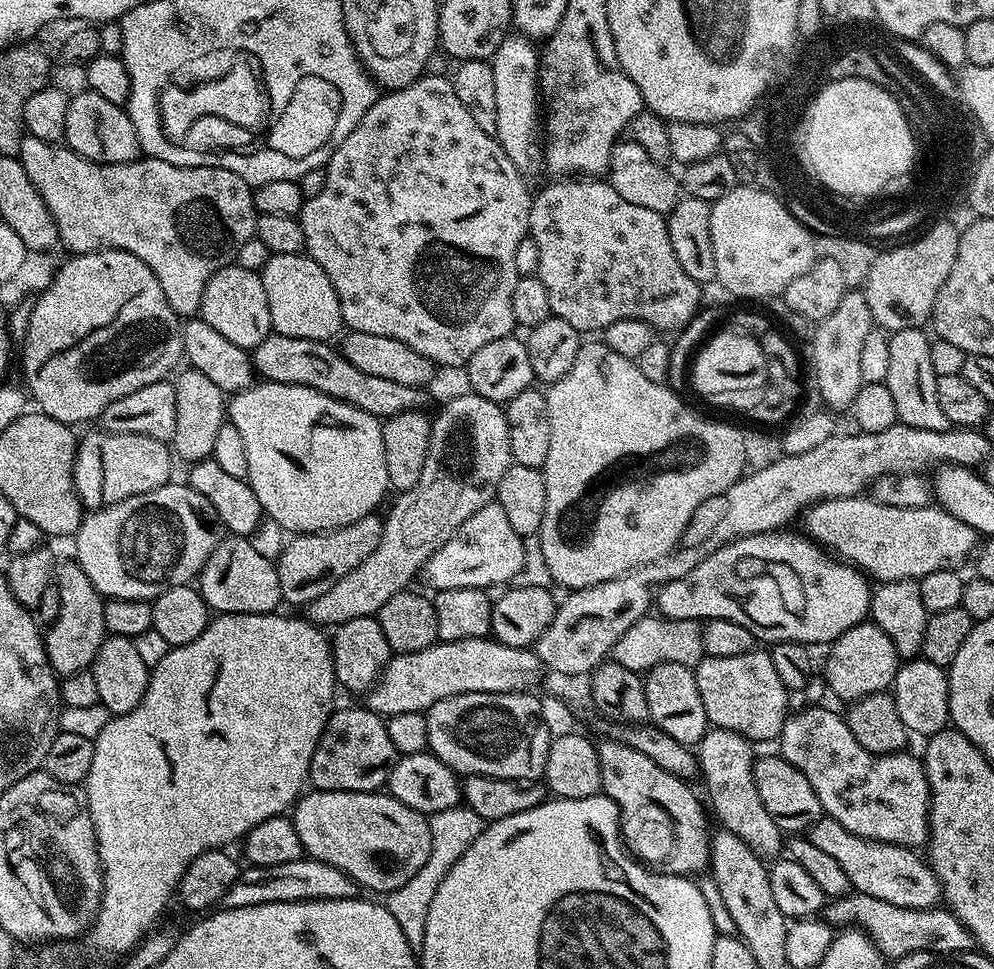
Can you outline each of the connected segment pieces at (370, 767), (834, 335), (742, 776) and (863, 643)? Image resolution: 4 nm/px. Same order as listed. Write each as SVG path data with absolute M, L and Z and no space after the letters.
M366 706L337 707L322 730L322 738L318 738L308 780L313 789L322 792L378 792L387 785L397 759L394 742L386 734L385 717Z
M849 290L845 292L842 302L838 302L838 310L815 325L816 333L812 336L812 372L816 375L816 388L825 400L827 407L851 409L854 398L858 394L862 378L862 342L866 342L866 334L874 330L874 321L866 306L863 291Z
M709 727L698 745L698 770L702 776L704 774L704 784L708 787L707 803L711 815L720 819L719 827L742 838L742 842L746 842L754 854L762 858L776 858L785 847L786 836L780 831L770 810L762 806L758 786L754 786L752 748L753 741L742 734L734 734L734 730Z
M865 622L846 630L846 634L832 641L827 652L822 675L828 684L829 693L844 700L843 702L861 700L863 696L875 692L888 692L896 679L898 657L894 650L894 642L886 638L886 634L877 624Z

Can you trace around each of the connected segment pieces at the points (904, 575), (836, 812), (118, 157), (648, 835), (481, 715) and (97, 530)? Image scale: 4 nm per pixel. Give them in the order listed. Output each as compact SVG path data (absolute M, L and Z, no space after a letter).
M863 495L843 496L813 504L803 513L803 520L805 528L803 531L821 548L831 550L839 559L860 569L876 582L885 580L919 581L920 577L926 574L934 574L934 570L959 569L960 564L966 563L967 560L969 563L970 557L978 548L976 531L970 526L966 526L966 522L954 518L945 508L939 506L899 508L880 504Z
M804 706L801 712L793 711L784 721L778 737L779 755L783 756L790 766L806 774L806 782L814 786L818 794L821 809L830 818L842 822L850 834L870 838L878 842L901 844L903 848L919 849L928 843L928 809L932 795L928 789L928 779L924 761L919 755L911 756L911 751L874 754L850 734L850 726L843 715L831 712L825 706Z
M81 90L77 96L73 95L69 99L66 110L64 140L67 147L73 148L79 156L95 164L121 164L137 159L142 152L142 139L136 133L137 121L127 114L121 105L106 102L102 94Z
M619 738L599 741L596 753L602 774L600 786L603 795L612 799L620 808L620 834L629 853L651 871L663 872L665 876L691 877L703 873L710 864L710 816L702 800L700 805L699 798L688 789L689 785L674 774L662 770L662 766L646 758L646 754L626 746Z
M528 690L522 692L471 692L470 694L458 694L450 698L442 698L442 702L434 702L434 706L428 708L426 715L428 717L426 722L428 747L432 755L437 756L446 766L450 766L453 772L464 776L497 776L498 778L510 778L511 780L536 780L543 777L550 737L546 730L546 722L542 722L539 695Z
M169 482L158 486L158 490L150 490L146 494L138 494L126 498L117 504L110 504L107 508L97 508L89 511L84 519L80 522L80 528L74 537L76 543L75 563L82 566L82 570L86 570L86 578L90 578L90 582L94 582L94 586L100 591L101 596L108 600L146 600L153 601L157 596L162 595L166 590L170 590L174 586L182 586L183 584L192 584L200 575L200 571L204 569L205 562L210 558L210 554L220 544L222 539L222 525L218 514L205 496L198 494L198 490L194 490L186 482Z

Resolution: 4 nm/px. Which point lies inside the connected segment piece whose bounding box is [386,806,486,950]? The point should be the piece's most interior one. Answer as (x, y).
(451, 831)

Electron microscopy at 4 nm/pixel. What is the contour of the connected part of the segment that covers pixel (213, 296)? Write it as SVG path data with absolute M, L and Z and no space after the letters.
M235 266L218 270L210 278L202 294L198 316L214 326L214 330L218 330L222 338L239 348L256 348L273 331L270 306L266 302L266 290L260 281L260 273Z

